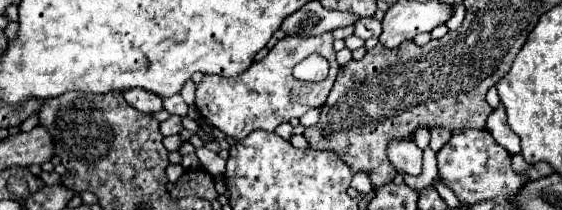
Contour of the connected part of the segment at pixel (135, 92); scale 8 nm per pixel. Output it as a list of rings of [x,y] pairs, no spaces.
[[[128,89],[128,91],[124,91],[124,97],[126,97],[128,105],[132,105],[134,109],[138,109],[142,113],[156,113],[162,109],[162,99],[144,89]]]

